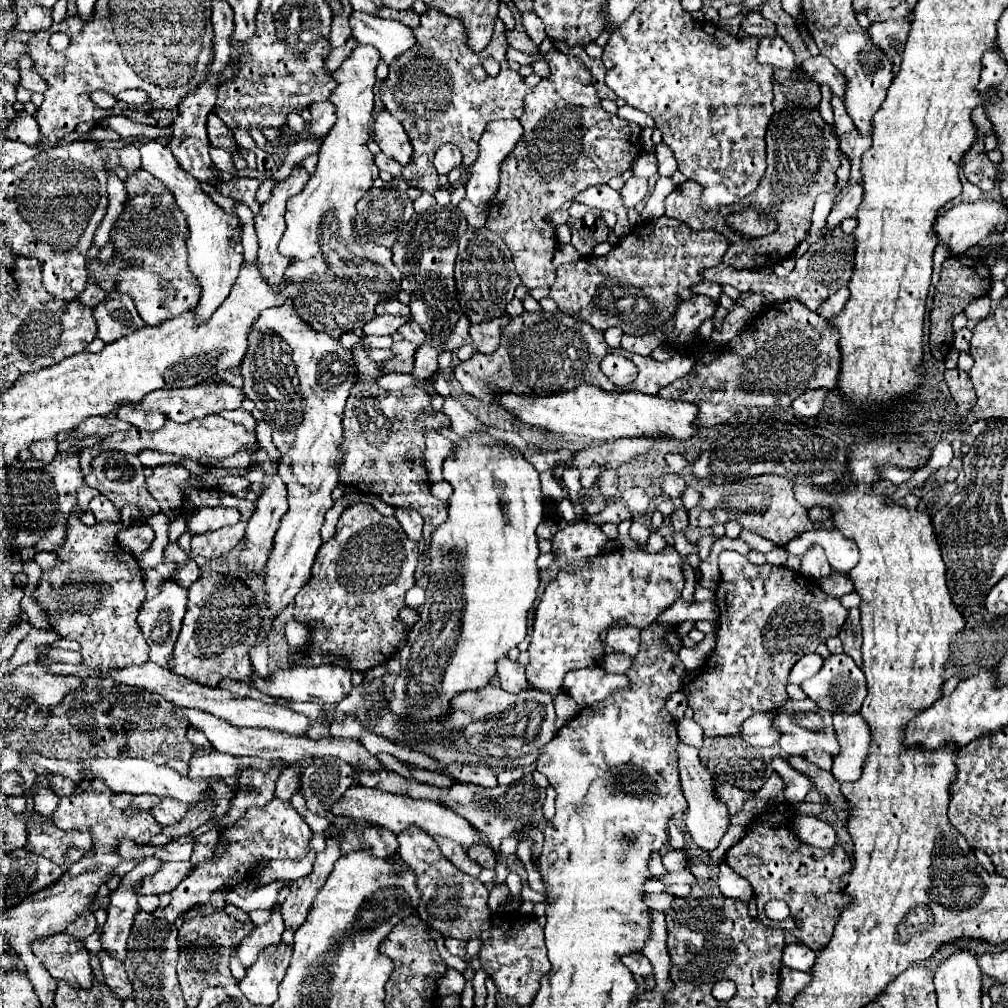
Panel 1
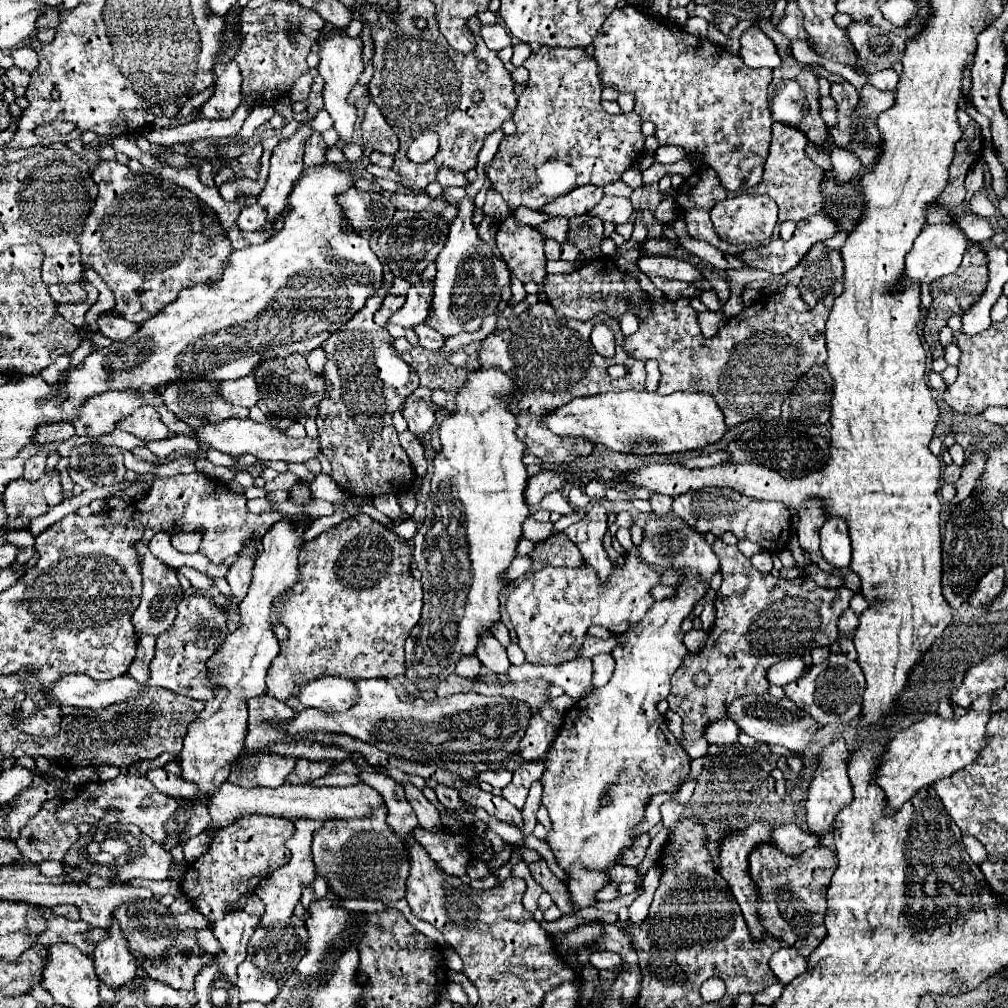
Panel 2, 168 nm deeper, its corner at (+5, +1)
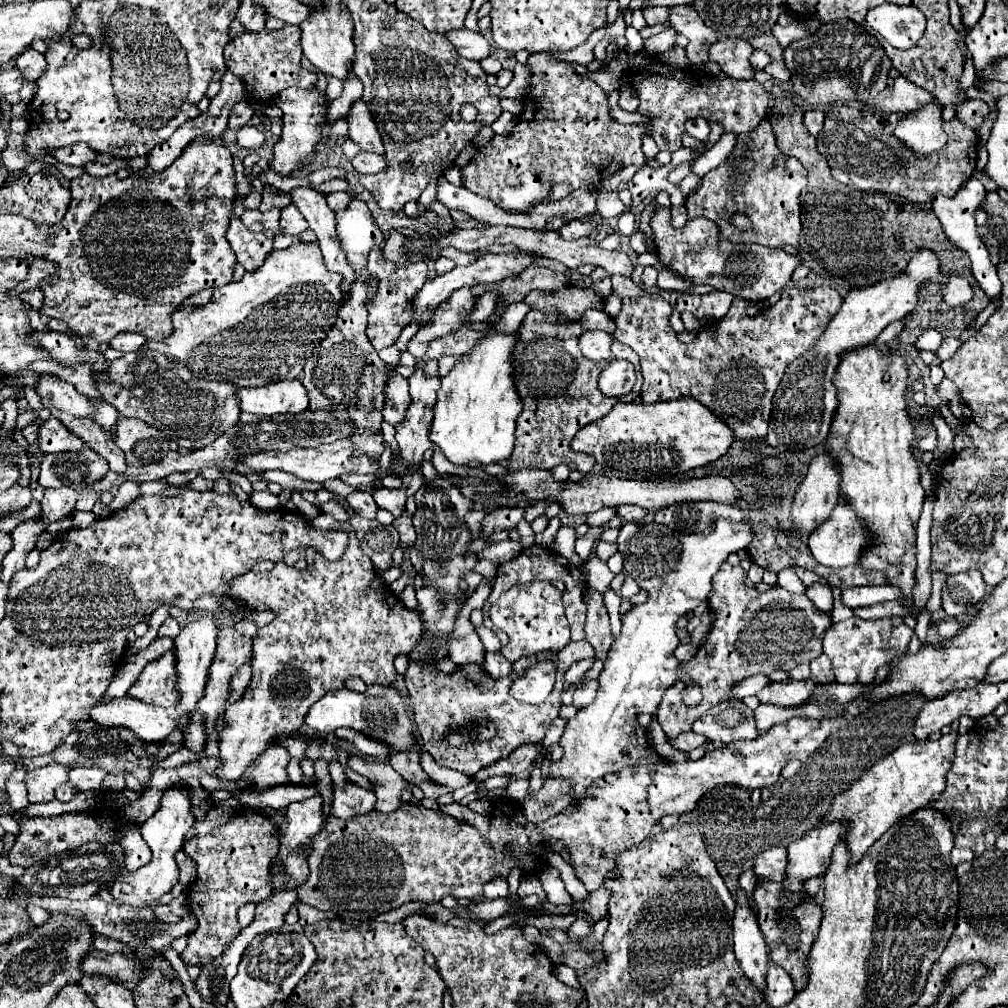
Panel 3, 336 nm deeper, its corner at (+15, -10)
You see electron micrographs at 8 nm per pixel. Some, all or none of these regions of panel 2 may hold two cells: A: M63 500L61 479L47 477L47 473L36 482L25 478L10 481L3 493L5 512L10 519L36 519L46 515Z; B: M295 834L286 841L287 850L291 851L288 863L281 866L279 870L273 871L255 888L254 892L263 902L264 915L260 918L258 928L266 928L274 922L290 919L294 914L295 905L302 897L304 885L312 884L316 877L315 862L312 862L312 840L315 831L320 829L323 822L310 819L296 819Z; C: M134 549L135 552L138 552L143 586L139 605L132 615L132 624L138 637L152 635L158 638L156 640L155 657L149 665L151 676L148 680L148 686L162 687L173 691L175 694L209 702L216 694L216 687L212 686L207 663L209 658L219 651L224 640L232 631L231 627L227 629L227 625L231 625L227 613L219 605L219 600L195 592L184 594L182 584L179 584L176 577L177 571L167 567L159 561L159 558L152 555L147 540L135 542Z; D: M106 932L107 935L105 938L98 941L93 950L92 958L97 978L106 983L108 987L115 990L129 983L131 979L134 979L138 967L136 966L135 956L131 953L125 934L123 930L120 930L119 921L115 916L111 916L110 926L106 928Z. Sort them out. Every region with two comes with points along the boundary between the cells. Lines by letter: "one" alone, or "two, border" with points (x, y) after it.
A: one
B: one
C: two, border (184, 594), (176, 605), (177, 612), (173, 621), (157, 637)
D: one

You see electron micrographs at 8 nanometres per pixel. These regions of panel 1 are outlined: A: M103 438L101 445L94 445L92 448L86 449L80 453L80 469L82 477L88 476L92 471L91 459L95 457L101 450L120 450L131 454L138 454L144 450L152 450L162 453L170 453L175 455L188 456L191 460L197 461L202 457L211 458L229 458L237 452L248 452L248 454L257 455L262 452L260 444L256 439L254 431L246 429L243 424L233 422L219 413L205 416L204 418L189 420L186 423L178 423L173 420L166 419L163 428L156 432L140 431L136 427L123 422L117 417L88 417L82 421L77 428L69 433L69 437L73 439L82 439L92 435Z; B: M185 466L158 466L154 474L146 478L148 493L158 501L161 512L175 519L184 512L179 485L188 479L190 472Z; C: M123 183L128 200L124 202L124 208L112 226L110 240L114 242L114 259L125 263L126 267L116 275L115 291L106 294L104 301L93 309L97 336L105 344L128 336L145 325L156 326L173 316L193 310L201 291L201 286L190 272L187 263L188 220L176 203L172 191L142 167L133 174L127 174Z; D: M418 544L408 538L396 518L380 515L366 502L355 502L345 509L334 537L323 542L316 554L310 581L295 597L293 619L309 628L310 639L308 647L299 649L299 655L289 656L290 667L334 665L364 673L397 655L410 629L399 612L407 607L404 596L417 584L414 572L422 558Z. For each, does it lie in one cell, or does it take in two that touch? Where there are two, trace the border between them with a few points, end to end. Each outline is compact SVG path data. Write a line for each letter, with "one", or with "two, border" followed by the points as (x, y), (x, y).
A: two, border (132, 427), (124, 431), (115, 431), (110, 435), (102, 437)
B: one
C: two, border (115, 291), (121, 291), (132, 300), (137, 314), (145, 324)
D: one

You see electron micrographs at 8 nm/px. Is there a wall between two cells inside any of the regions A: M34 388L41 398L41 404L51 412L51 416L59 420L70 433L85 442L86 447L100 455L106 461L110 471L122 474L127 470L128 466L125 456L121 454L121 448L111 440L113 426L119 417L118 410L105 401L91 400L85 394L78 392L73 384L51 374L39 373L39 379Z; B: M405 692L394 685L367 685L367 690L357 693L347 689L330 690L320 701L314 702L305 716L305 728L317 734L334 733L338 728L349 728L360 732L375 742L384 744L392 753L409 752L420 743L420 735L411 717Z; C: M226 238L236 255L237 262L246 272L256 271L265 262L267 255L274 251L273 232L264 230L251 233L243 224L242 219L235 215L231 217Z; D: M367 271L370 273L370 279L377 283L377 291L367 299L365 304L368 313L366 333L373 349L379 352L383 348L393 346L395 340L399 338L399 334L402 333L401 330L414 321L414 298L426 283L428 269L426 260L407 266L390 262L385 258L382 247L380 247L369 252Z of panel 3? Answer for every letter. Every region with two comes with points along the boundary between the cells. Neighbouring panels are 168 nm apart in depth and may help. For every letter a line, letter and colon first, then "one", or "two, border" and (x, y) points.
A: one
B: one
C: one
D: one

